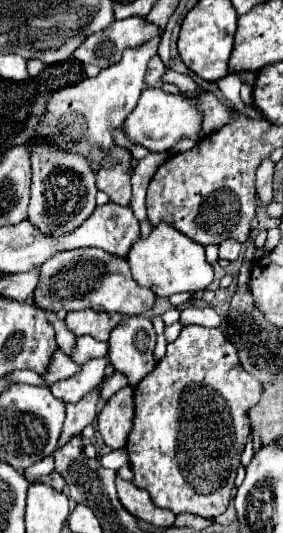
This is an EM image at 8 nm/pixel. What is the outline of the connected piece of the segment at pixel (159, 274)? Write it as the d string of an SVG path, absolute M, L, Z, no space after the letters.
M164 223L152 227L152 233L146 239L140 237L136 241L136 245L128 253L128 263L136 283L140 287L152 289L158 297L170 297L182 291L204 291L214 279L214 269L204 257L204 247Z

